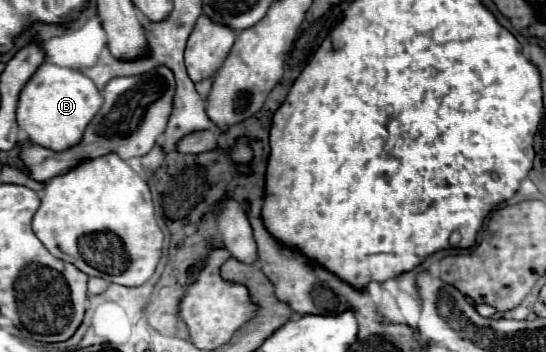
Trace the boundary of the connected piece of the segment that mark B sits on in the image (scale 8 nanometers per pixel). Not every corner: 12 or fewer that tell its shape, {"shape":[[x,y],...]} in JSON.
{"shape":[[45,61],[19,95],[35,145],[81,143],[101,93],[81,71]]}

